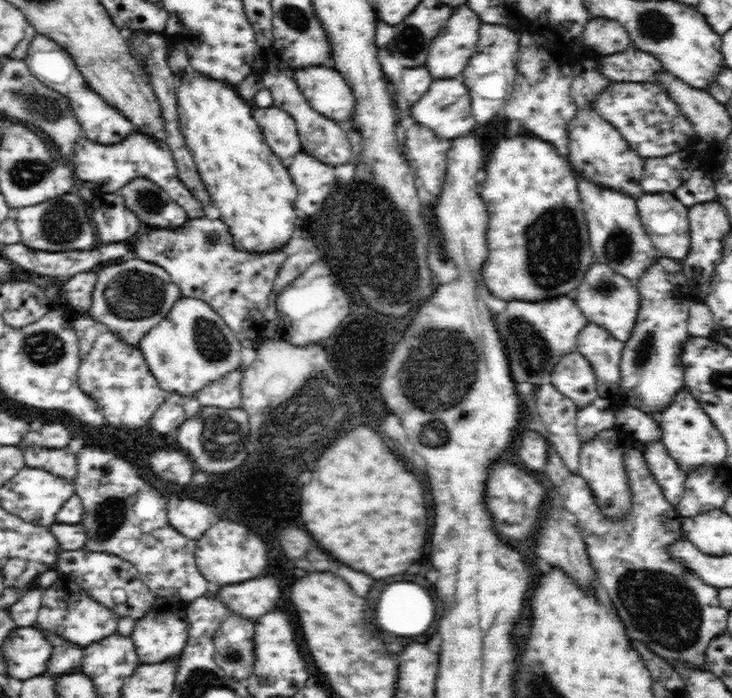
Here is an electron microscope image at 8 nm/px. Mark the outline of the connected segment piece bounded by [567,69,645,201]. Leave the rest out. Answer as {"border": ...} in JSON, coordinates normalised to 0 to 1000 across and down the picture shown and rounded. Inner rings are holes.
{"border":[[[802,100],[781,115],[780,136],[787,145],[790,160],[779,172],[776,181],[776,232],[781,235],[787,249],[802,254],[809,264],[820,264],[820,269],[842,269],[844,275],[858,275],[858,281],[870,288],[881,278],[874,261],[880,246],[880,226],[874,226],[861,213],[851,195],[827,172],[821,172],[813,160],[811,146],[817,135],[835,123],[836,116],[820,106],[820,100]]]}

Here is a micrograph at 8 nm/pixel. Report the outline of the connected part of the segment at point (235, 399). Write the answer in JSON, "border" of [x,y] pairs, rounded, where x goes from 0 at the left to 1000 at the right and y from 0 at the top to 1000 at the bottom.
{"border":[[[332,527],[320,529],[309,540],[290,546],[272,559],[266,569],[279,585],[329,585],[329,544]]]}

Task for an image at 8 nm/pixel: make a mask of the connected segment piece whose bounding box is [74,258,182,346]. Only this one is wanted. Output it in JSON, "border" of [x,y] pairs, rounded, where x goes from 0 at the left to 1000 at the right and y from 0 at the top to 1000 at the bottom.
{"border":[[[173,370],[169,375],[158,375],[158,381],[142,381],[133,390],[133,405],[128,413],[126,438],[112,448],[105,447],[102,456],[120,453],[131,461],[141,464],[163,487],[184,496],[209,467],[213,467],[235,444],[236,436],[249,427],[247,414],[235,404],[232,394],[220,383],[191,370]]]}

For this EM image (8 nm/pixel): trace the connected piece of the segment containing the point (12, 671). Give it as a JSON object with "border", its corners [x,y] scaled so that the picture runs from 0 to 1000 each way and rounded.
{"border":[[[48,895],[38,898],[22,898],[14,911],[4,917],[4,946],[8,947],[7,966],[22,974],[41,974],[61,963],[66,944],[70,943],[70,920],[60,913],[60,903],[49,901]]]}

